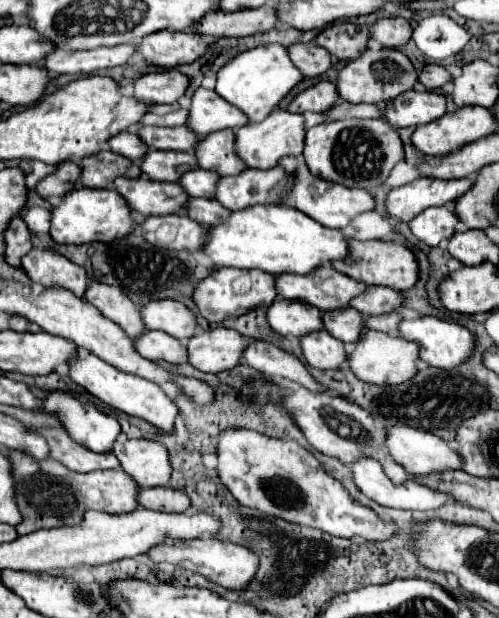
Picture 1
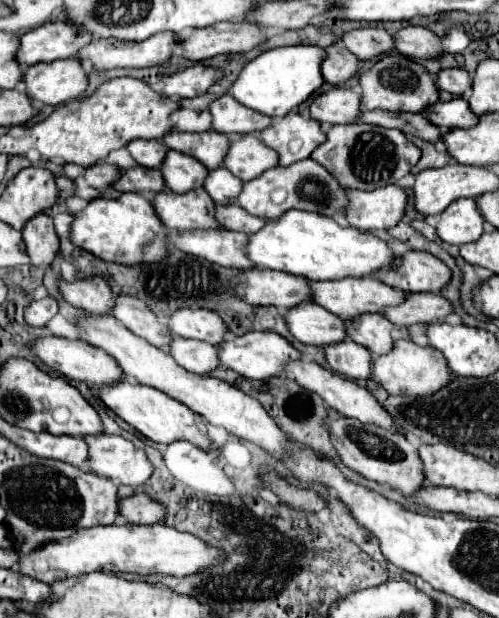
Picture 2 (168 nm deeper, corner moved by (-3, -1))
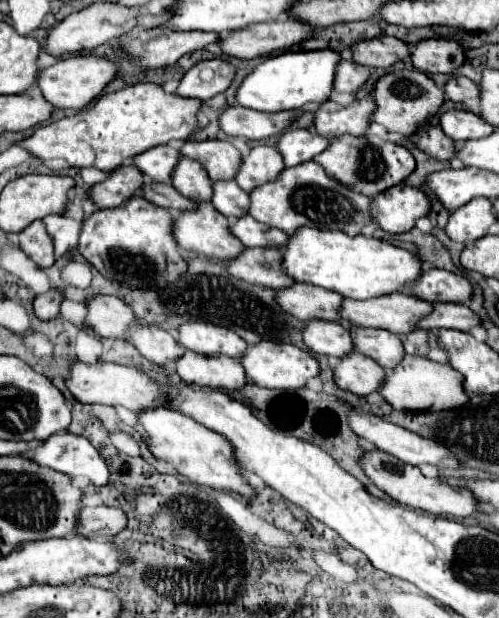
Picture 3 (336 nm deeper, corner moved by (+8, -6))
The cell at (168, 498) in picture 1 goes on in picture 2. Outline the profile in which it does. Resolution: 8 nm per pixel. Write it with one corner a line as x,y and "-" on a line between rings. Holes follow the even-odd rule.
137,492
129,498
119,500
119,514
125,516
129,524
155,524
163,522
165,508
151,500
147,494

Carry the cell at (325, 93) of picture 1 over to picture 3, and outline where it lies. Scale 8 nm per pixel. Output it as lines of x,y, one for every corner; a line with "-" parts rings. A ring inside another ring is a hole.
354,99
350,105
324,101
314,113
314,127
324,137
338,137
340,133
362,135
370,123
370,113
374,113
370,99

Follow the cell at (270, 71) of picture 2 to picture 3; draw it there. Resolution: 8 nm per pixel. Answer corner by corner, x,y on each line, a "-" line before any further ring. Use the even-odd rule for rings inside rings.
330,49
288,51
276,57
268,57
260,65
256,65
252,73
244,77
242,85
236,91
236,103
240,107
262,111
262,113
298,111
306,103
322,103
330,97
336,61
340,61
340,55

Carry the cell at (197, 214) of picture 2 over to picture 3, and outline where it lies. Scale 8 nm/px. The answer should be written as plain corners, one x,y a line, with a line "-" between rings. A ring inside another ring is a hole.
202,201
196,209
182,211
174,217
172,235
182,249
200,251
218,261
220,257
236,257
236,253
244,249
236,237
230,237
228,219
222,213
216,213
210,201

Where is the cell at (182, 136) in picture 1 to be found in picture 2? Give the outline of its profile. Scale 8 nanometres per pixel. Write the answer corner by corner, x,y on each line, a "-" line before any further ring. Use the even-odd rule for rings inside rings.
215,130
201,132
201,134
171,132
171,134
167,134
163,138
163,142
173,150
195,156
209,170
215,170
215,168
219,168
223,164
223,156
227,154
227,148
231,144
225,134
219,134

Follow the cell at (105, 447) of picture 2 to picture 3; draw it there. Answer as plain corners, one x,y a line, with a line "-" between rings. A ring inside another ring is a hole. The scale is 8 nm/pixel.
56,433
26,457
68,477
88,477
94,485
108,485
110,481
110,467
104,455
84,435

